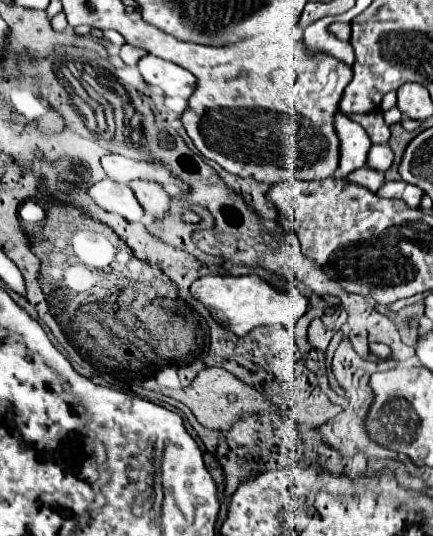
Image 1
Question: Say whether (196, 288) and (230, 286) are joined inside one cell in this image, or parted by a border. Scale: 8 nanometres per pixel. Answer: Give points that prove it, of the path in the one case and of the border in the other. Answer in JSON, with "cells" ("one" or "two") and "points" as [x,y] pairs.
{"cells":"one","points":[[229,296]]}

